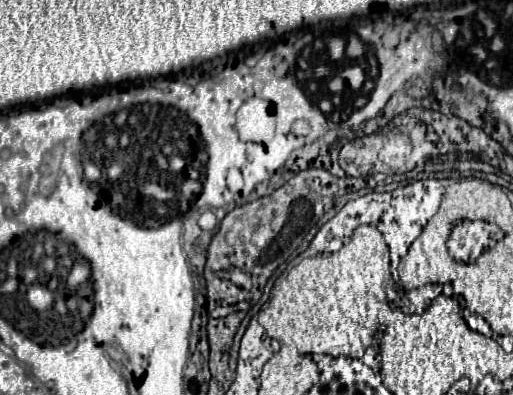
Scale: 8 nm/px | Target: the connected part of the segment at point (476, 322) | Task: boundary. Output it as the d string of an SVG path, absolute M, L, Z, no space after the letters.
M469 314L466 318L468 326L487 337L492 337L496 340L496 334L491 330L490 326L479 315Z

